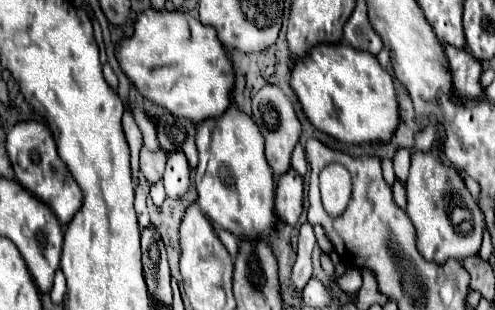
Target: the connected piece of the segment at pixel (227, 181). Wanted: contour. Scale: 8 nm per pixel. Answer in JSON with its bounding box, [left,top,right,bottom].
[194,104,274,238]

